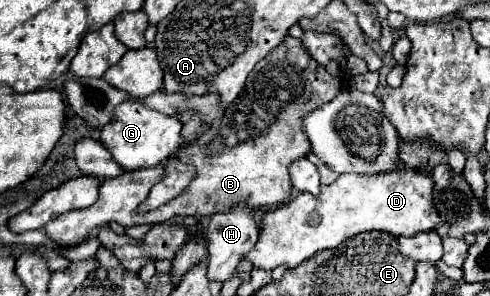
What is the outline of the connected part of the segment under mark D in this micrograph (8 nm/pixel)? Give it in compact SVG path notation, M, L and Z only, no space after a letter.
M398 169L386 175L340 175L332 185L322 185L318 197L300 193L290 203L264 213L260 237L246 255L254 269L270 271L278 265L298 267L318 251L334 249L342 241L364 231L386 231L394 237L410 237L442 225L432 207L432 177L412 169Z

